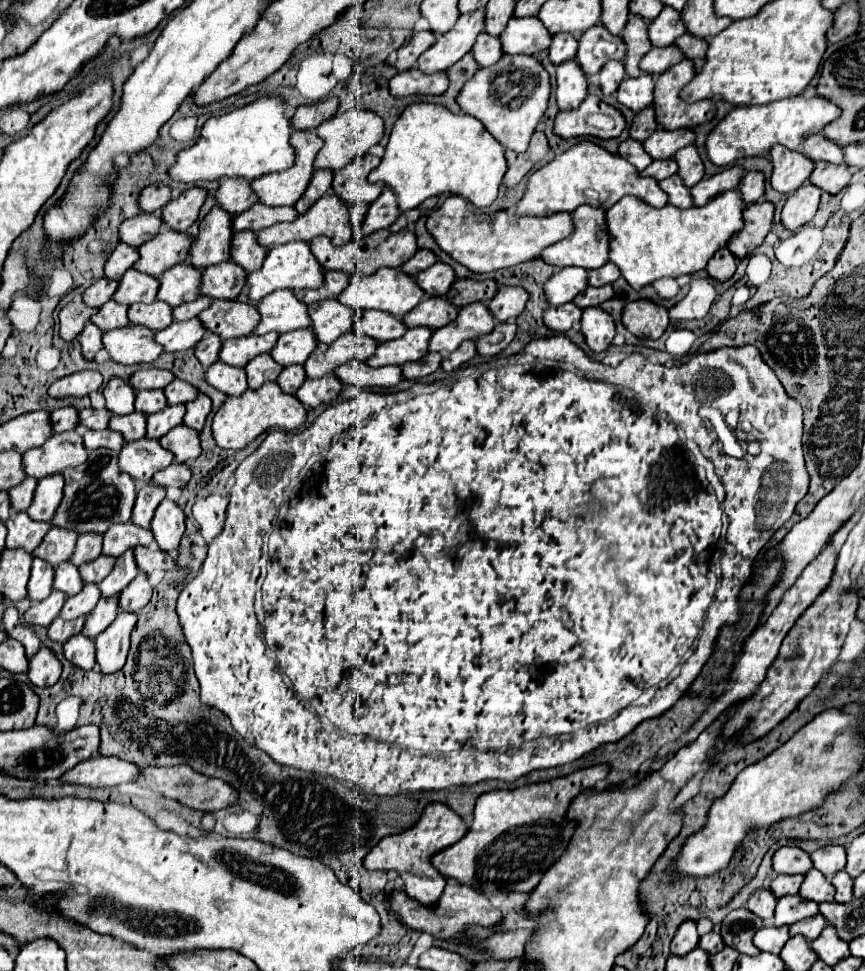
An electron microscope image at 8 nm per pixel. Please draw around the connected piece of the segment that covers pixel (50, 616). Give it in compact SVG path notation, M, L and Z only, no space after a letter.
M51 592L47 596L47 600L41 600L39 604L31 604L31 608L25 612L25 620L27 624L39 624L39 626L49 626L61 612L63 604L65 604L65 596L63 592Z

